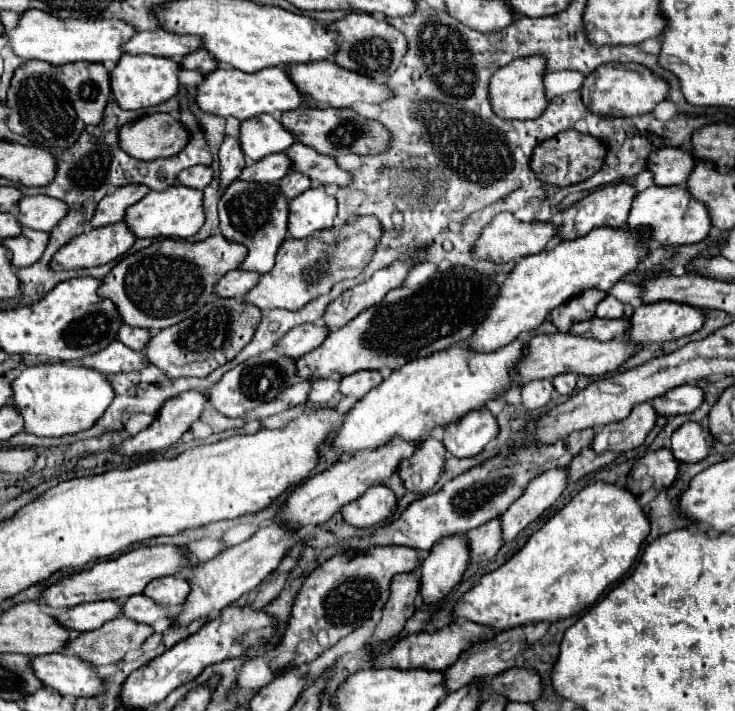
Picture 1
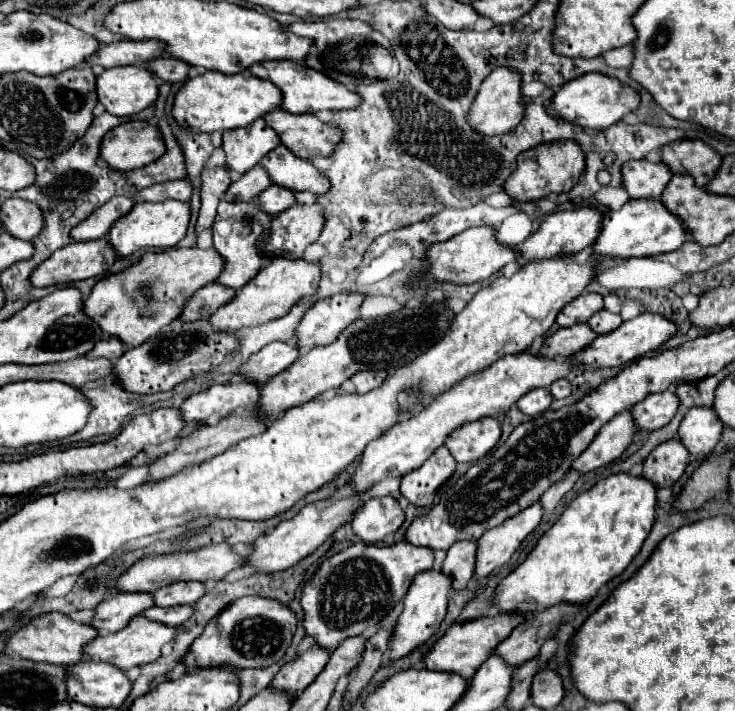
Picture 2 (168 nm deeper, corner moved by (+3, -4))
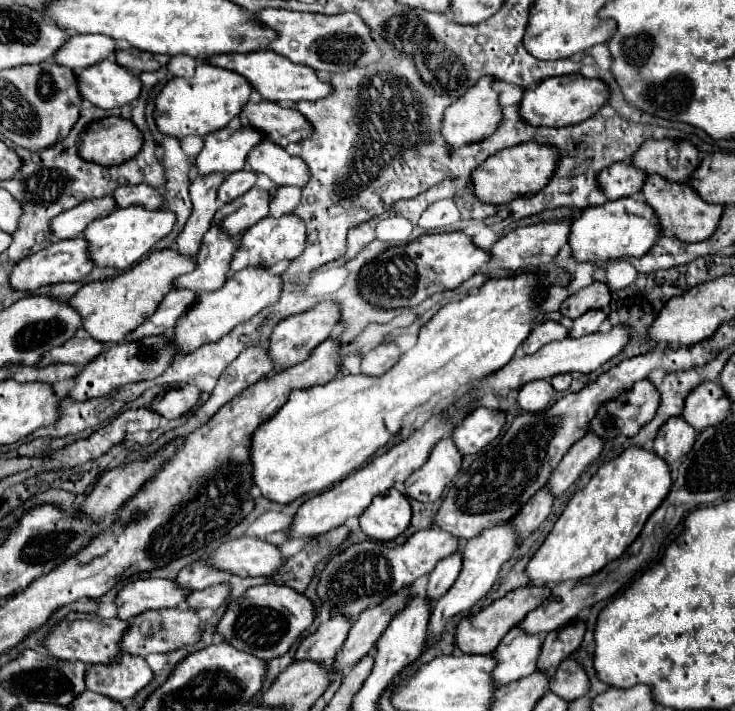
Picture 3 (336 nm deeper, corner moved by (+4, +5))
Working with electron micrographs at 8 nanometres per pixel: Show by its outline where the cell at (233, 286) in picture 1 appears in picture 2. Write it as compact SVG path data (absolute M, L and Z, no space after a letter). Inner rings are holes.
M210 283L192 295L192 299L186 303L182 317L186 321L196 321L196 319L208 319L212 317L224 303L230 303L236 295L236 289L224 287L220 283Z

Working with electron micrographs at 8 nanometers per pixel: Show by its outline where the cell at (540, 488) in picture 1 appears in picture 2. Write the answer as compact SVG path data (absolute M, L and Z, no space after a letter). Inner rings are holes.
M532 503L524 511L516 513L516 517L506 519L500 527L492 527L478 539L478 555L476 555L476 577L486 577L496 567L510 561L512 553L526 539L526 535L540 523L542 519L542 503Z

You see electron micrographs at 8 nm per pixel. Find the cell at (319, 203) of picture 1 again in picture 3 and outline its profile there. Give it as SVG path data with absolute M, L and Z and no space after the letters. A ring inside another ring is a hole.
M287 214L281 218L263 218L261 222L257 222L255 226L251 226L243 238L241 238L241 246L239 250L235 250L233 258L231 258L231 274L243 270L243 268L269 268L281 260L293 260L299 254L303 254L305 250L305 226L303 222L295 216L295 214Z

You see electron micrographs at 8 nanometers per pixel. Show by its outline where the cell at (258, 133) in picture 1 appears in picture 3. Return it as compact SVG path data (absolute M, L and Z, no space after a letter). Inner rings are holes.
M243 126L223 128L207 134L203 150L195 158L197 174L207 176L213 172L243 170L251 146L257 146L261 140L263 136L257 130Z

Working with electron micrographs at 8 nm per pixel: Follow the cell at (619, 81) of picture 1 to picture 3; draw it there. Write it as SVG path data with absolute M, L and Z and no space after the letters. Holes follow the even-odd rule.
M571 74L563 78L545 78L533 90L525 90L519 102L519 116L531 126L571 126L591 118L605 102L609 90L597 78L585 78L581 74Z

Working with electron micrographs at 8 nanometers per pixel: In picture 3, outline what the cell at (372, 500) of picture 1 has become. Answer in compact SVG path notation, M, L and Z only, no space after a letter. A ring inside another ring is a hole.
M391 488L365 508L359 516L361 530L375 540L395 540L411 522L411 504L405 494Z

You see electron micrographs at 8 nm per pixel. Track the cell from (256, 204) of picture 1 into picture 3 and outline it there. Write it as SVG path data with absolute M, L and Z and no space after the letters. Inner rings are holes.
M213 226L205 236L203 236L203 242L201 242L201 250L195 258L197 266L193 272L189 274L183 274L181 278L177 278L173 282L173 288L187 288L187 290L193 290L195 294L199 294L201 290L219 290L227 278L227 272L229 272L229 262L231 262L231 256L233 252L239 248L239 240L237 238L231 238L227 236L225 232L221 232L217 226Z

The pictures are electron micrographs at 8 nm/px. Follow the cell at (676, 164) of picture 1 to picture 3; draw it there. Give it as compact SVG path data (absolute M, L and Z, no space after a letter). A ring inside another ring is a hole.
M617 162L597 174L597 184L607 200L617 200L625 196L637 196L643 188L645 172L633 168L631 164Z

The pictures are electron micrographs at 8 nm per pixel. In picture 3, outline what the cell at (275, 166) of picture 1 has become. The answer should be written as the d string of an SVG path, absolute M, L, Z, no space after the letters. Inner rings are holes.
M241 170L241 172L229 174L217 190L217 200L227 204L227 202L243 196L249 188L255 186L255 180L257 180L257 174L251 170Z

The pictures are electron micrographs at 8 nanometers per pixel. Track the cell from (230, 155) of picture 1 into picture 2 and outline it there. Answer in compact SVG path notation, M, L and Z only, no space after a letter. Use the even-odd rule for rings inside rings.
M224 165L202 171L202 191L200 191L202 207L200 207L200 215L198 215L198 223L196 223L196 231L198 233L202 229L212 227L214 215L216 215L216 207L218 207L220 199L224 197L226 189L230 187L230 183L232 183L230 171Z

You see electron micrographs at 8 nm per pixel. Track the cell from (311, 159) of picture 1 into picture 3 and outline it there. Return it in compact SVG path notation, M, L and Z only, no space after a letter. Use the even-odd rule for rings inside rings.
M267 138L261 140L251 154L247 156L247 168L253 170L255 174L265 174L269 176L277 186L305 186L309 180L309 168L305 166L305 162L299 156L289 156L283 148L279 148L277 144L271 144Z

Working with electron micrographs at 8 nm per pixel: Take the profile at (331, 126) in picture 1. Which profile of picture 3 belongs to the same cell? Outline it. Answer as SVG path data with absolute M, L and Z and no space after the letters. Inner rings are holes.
M247 102L239 114L241 126L253 126L277 146L285 148L291 142L299 142L311 134L309 122L293 108L281 108L275 102Z

